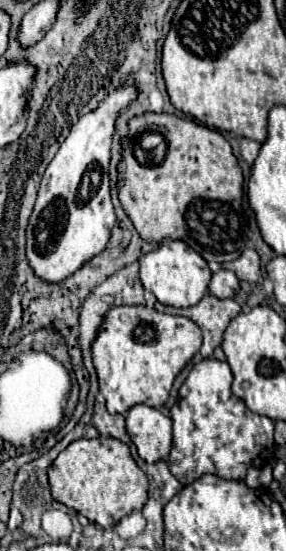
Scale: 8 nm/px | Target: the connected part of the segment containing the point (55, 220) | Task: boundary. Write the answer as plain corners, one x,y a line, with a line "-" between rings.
135,87
107,95
95,111
71,127
69,137
47,165
39,185
37,201
27,225
27,261
33,273
53,285
77,273
89,259
105,251
115,225
115,209
109,195
111,137
117,115
135,99

